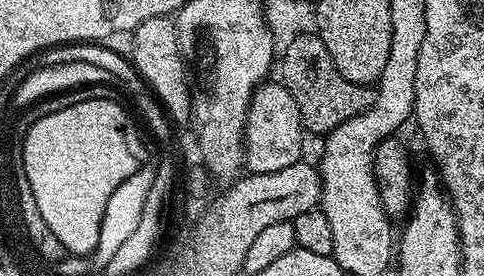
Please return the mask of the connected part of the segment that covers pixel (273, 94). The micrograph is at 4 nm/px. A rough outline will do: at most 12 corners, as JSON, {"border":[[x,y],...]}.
{"border":[[283,82],[252,93],[244,167],[301,162],[306,132]]}

